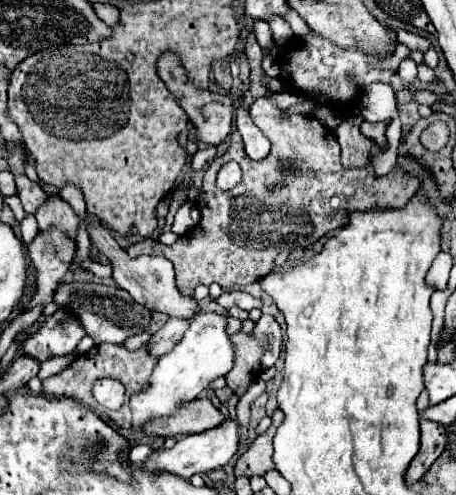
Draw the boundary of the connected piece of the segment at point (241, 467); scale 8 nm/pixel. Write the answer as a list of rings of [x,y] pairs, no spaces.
[[[275,410],[275,414],[273,414],[271,420],[273,422],[267,428],[267,432],[261,434],[261,436],[257,436],[251,442],[251,446],[247,448],[247,452],[243,452],[239,456],[239,460],[235,462],[235,476],[237,478],[239,476],[247,476],[247,478],[251,478],[251,476],[263,476],[267,470],[275,468],[275,464],[271,460],[271,456],[273,456],[273,436],[275,436],[277,426],[283,420],[281,410]]]

